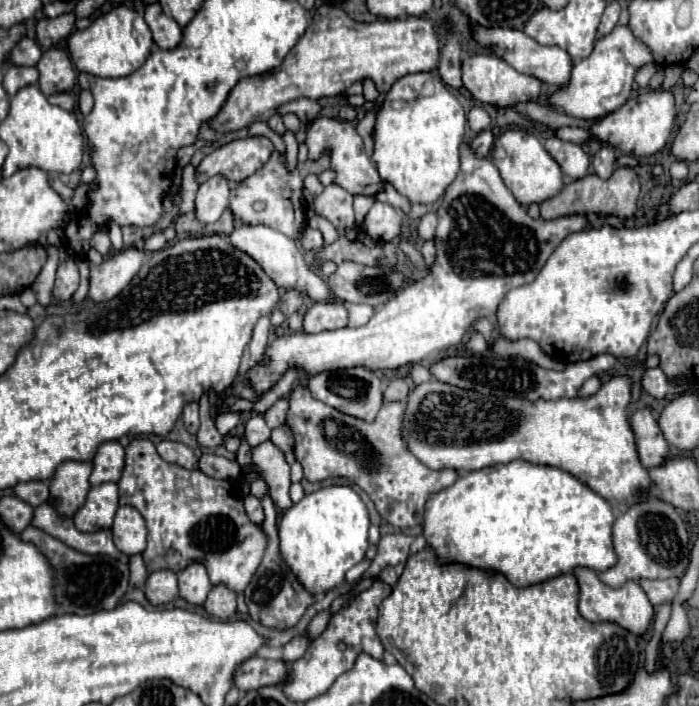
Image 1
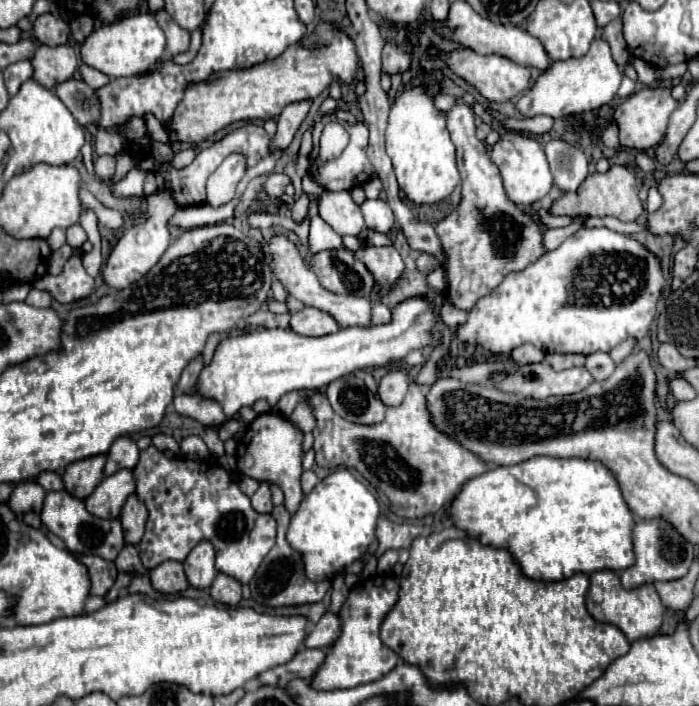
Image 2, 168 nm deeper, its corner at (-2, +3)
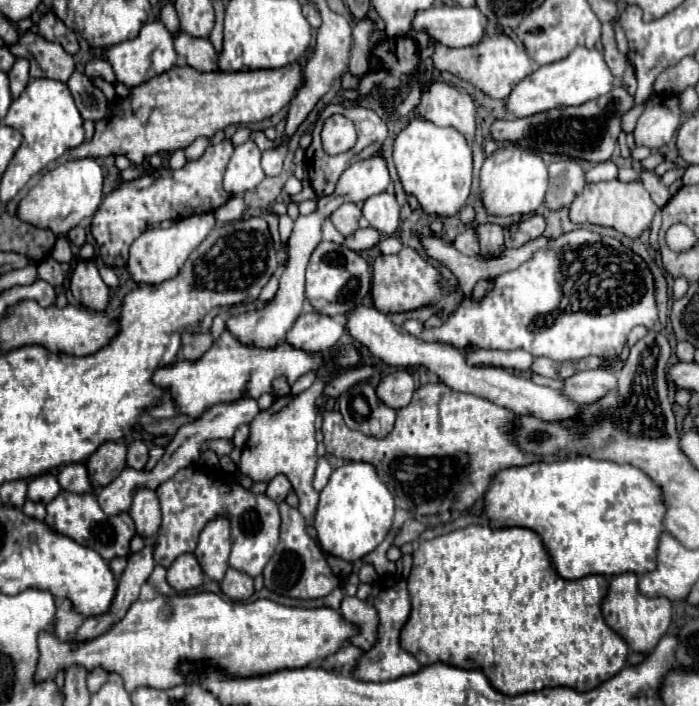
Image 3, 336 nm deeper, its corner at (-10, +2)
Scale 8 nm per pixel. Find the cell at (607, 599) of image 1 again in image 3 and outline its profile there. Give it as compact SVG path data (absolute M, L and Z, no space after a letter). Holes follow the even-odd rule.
M622 573L612 577L608 595L602 603L606 623L628 643L634 653L650 653L660 637L668 631L672 621L672 603L666 597L646 597L638 591L638 577L634 573Z

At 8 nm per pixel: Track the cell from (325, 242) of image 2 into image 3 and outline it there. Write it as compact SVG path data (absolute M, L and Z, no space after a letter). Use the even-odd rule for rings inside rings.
M366 227L346 237L346 247L352 251L366 251L366 249L372 249L378 241L380 241L380 233L372 227Z

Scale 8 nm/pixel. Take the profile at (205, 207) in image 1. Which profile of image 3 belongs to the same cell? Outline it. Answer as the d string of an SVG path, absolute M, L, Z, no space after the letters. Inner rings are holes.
M246 141L238 145L226 167L224 189L234 195L254 189L264 179L260 157L262 157L262 151L256 147L254 141Z

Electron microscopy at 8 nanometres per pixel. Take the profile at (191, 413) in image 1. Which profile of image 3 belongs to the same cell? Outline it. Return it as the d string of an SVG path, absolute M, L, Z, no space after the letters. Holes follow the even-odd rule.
M188 333L188 335L182 335L180 355L184 359L198 359L210 349L212 343L214 343L214 339L212 339L210 333Z

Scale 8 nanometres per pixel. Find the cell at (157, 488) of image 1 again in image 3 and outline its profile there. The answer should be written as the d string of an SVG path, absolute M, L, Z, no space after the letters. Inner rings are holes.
M200 467L180 469L172 479L162 483L156 493L162 505L162 525L154 543L154 561L158 565L170 567L170 563L182 553L194 553L202 527L222 513L232 523L230 567L236 567L238 571L256 577L262 573L264 565L274 555L274 549L278 545L280 513L276 501L268 499L266 493L252 493L240 485L224 483L216 477L206 475Z

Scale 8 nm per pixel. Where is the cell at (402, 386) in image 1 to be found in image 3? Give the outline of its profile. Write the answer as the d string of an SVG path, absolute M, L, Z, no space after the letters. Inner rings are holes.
M396 369L394 373L388 373L382 377L382 381L376 387L376 395L380 395L380 401L392 409L402 409L410 403L414 393L414 379L406 369Z

